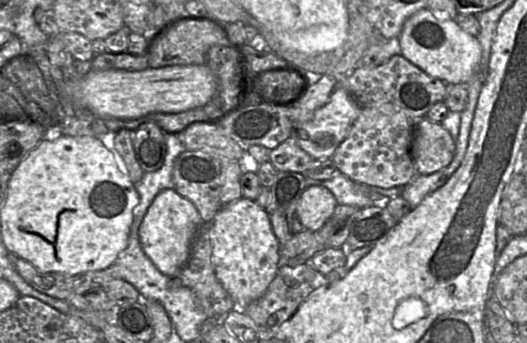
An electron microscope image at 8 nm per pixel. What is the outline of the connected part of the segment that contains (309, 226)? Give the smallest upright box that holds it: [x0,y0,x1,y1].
[296,186,337,232]

